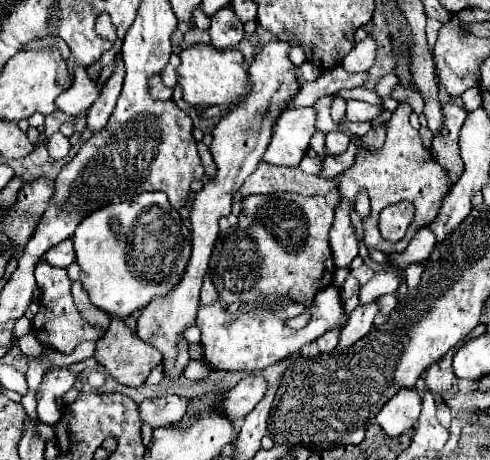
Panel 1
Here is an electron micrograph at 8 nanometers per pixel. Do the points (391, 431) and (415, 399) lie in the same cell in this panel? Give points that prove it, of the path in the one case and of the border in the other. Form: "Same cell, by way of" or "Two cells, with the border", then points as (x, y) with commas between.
Same cell, by way of (398, 416)

